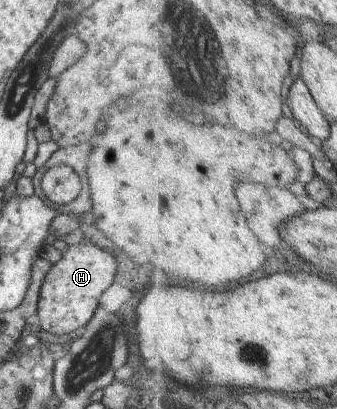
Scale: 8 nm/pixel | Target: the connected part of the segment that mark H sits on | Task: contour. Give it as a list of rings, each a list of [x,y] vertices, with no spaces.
[[[79,243],[75,244],[75,246],[65,248],[61,253],[61,258],[45,274],[45,278],[41,282],[41,288],[39,288],[35,314],[39,318],[40,330],[49,332],[53,336],[61,336],[64,334],[73,337],[77,328],[84,328],[96,310],[99,297],[113,282],[115,268],[117,268],[117,264],[115,264],[113,256],[109,252],[93,246],[91,243]]]

